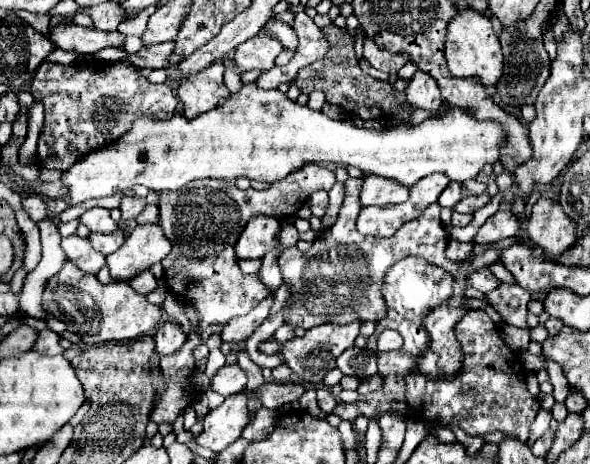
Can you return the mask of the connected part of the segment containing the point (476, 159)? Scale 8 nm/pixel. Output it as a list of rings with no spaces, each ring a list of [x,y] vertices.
[[[255,82],[243,84],[239,92],[227,96],[223,106],[193,120],[177,114],[167,120],[139,118],[139,122],[135,122],[119,142],[91,152],[65,172],[63,184],[69,186],[69,198],[59,198],[47,204],[49,214],[38,223],[41,260],[25,278],[19,308],[33,318],[43,318],[47,328],[57,334],[67,330],[63,322],[47,314],[41,306],[47,278],[57,274],[65,262],[60,246],[61,235],[51,214],[89,198],[103,198],[115,192],[127,194],[133,184],[143,184],[153,192],[179,190],[197,178],[233,180],[245,176],[249,180],[275,182],[305,164],[355,166],[363,174],[395,178],[405,186],[413,186],[417,180],[433,172],[443,172],[451,180],[465,182],[475,178],[483,166],[499,162],[503,142],[507,142],[503,124],[495,120],[475,120],[469,110],[463,112],[461,108],[451,108],[445,116],[427,118],[411,128],[377,132],[357,128],[347,120],[333,120],[319,110],[289,100],[281,90],[263,90]]]

